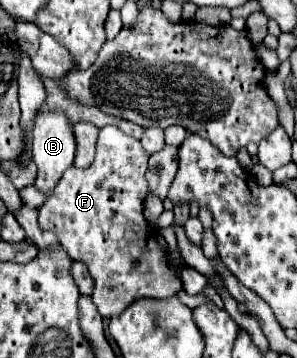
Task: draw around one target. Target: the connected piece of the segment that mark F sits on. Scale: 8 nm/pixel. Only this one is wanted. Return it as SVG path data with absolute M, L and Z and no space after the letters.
M107 125L99 129L93 165L89 169L69 167L51 199L39 207L39 227L53 231L67 253L89 267L95 281L93 303L105 319L119 315L141 297L167 299L183 291L165 249L147 245L149 229L143 217L147 161L149 155L143 151L141 141L125 135L117 125Z

